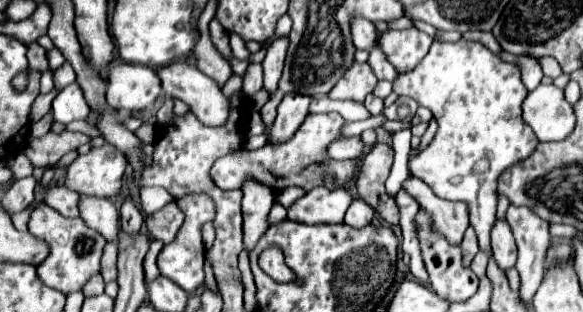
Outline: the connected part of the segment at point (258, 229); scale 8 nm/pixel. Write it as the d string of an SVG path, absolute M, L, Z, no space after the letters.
M250 181L250 185L246 185L242 193L244 193L242 199L244 249L250 253L270 227L268 213L270 207L274 205L274 193L266 193L266 189L262 189L262 185L254 185L254 181Z

